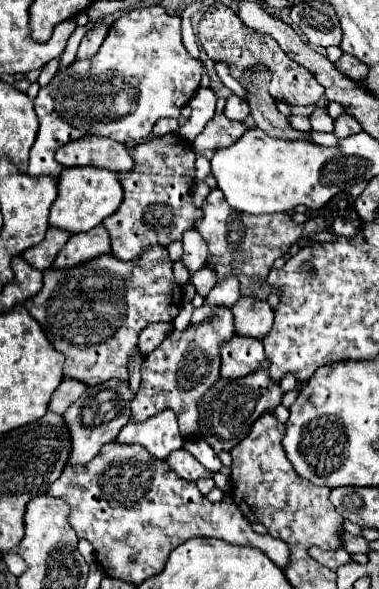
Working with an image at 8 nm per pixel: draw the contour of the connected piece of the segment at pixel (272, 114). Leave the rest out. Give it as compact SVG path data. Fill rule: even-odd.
M258 78L258 82L252 82L244 86L248 92L248 104L252 110L252 118L260 130L274 138L284 138L284 140L306 140L312 142L310 132L298 132L290 126L288 116L280 114L276 108L276 102L270 98L266 90L266 78Z

